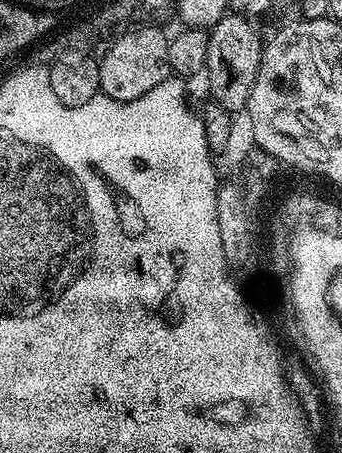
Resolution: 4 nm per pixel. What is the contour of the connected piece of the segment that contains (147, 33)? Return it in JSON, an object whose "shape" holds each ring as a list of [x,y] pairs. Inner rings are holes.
{"shape":[[[142,25],[119,37],[115,45],[104,48],[100,56],[100,94],[115,101],[135,101],[135,97],[143,97],[151,89],[161,86],[171,74],[167,57],[170,36],[161,30],[157,25]]]}

